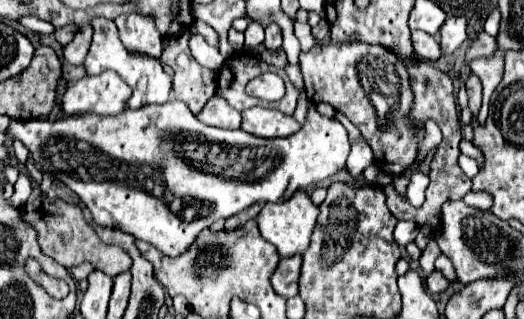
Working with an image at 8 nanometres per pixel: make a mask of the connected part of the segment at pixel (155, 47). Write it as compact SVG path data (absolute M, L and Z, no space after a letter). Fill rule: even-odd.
M120 16L114 20L120 30L120 40L132 54L144 54L160 60L162 56L162 36L156 30L152 18L148 16Z

